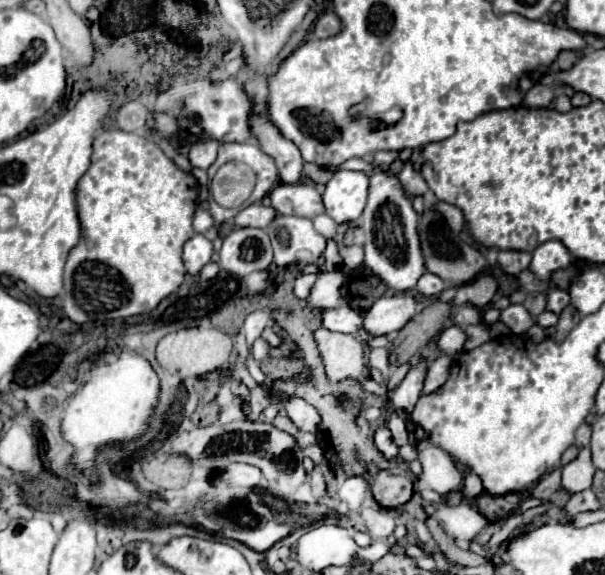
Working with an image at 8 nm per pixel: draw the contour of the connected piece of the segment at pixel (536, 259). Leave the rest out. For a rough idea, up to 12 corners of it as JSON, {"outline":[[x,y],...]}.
{"outline":[[547,241],[533,251],[529,271],[549,281],[571,265],[561,241]]}

